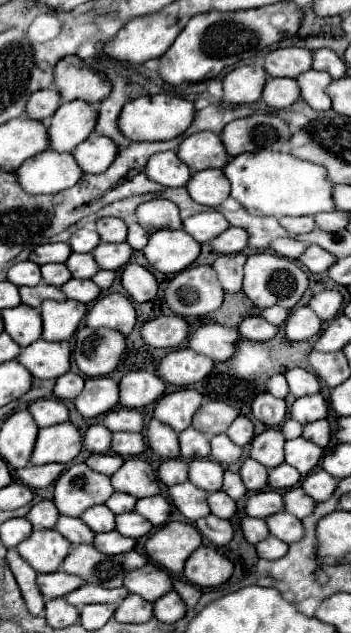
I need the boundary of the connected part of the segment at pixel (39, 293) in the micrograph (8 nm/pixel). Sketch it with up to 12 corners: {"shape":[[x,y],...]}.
{"shape":[[19,287],[21,301],[39,307],[45,299],[67,299],[59,287]]}

